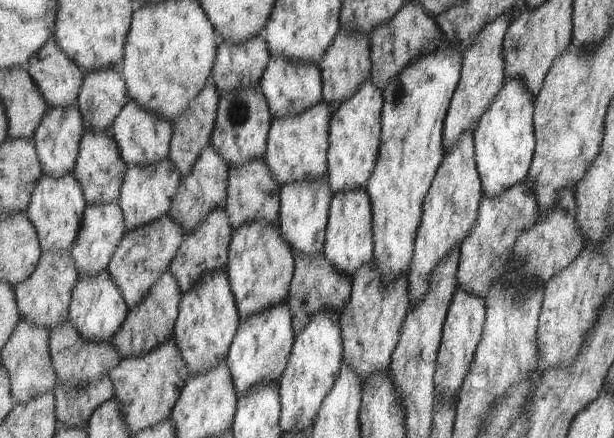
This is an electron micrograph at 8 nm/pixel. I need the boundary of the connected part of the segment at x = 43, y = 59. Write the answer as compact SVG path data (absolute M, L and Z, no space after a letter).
M55 36L30 58L26 69L42 91L50 109L58 106L66 108L77 103L85 72L68 58Z

